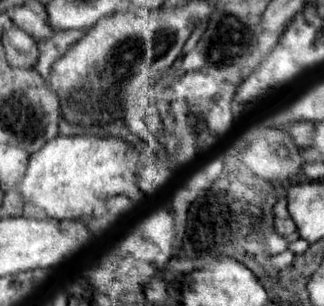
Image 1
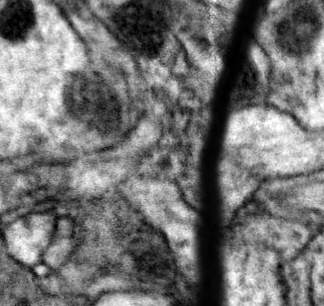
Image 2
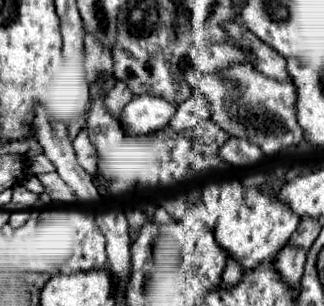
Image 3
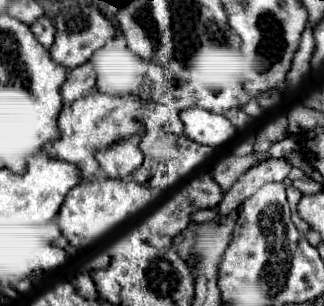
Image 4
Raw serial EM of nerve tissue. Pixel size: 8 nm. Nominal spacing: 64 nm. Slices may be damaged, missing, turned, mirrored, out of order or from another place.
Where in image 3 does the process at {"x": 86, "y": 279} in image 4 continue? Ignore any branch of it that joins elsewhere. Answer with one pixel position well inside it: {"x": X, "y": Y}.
{"x": 232, "y": 274}

